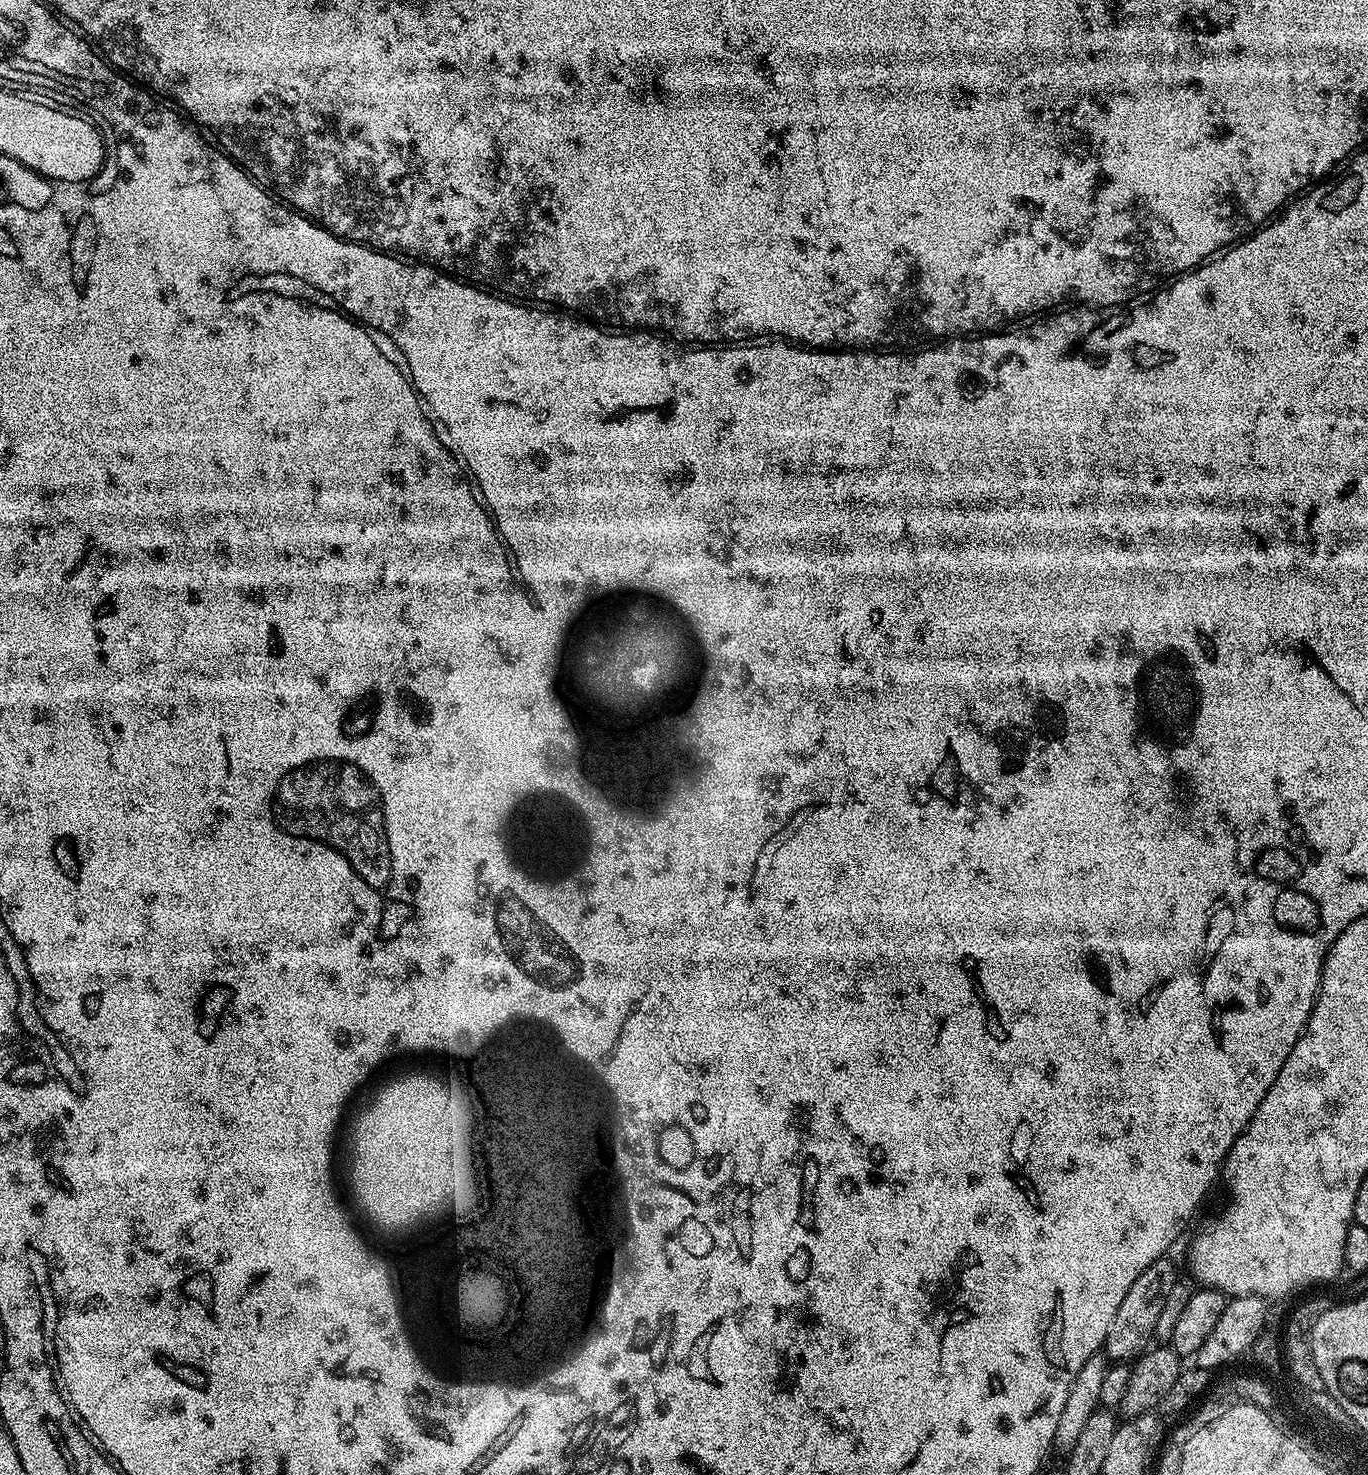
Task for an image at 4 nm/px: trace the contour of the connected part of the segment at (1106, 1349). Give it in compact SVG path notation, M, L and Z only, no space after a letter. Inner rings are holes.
M1167 1255L1159 1256L1126 1290L1126 1298L1122 1298L1114 1322L1110 1322L1110 1330L1104 1339L1103 1355L1112 1362L1132 1362L1137 1359L1153 1343L1156 1334L1156 1323L1162 1314L1162 1305L1166 1302L1166 1294L1170 1294L1172 1287L1178 1282L1176 1268L1168 1261Z

